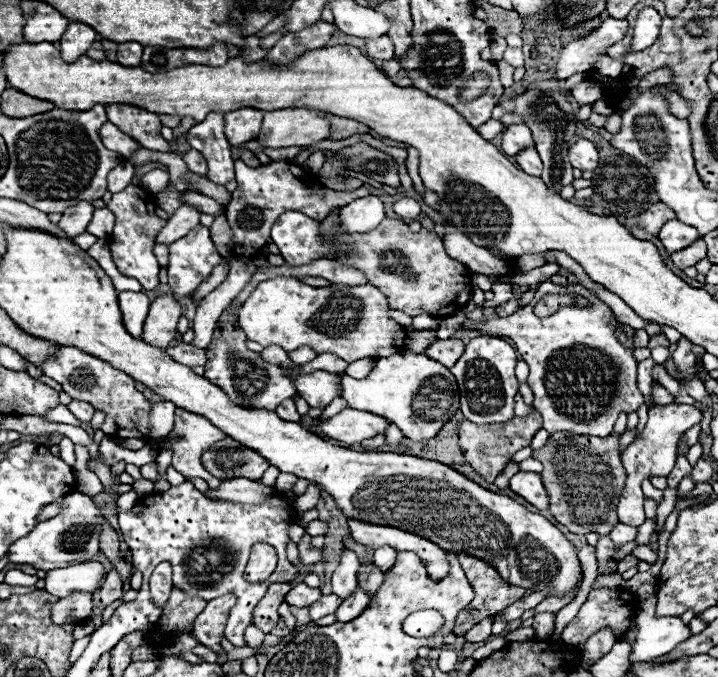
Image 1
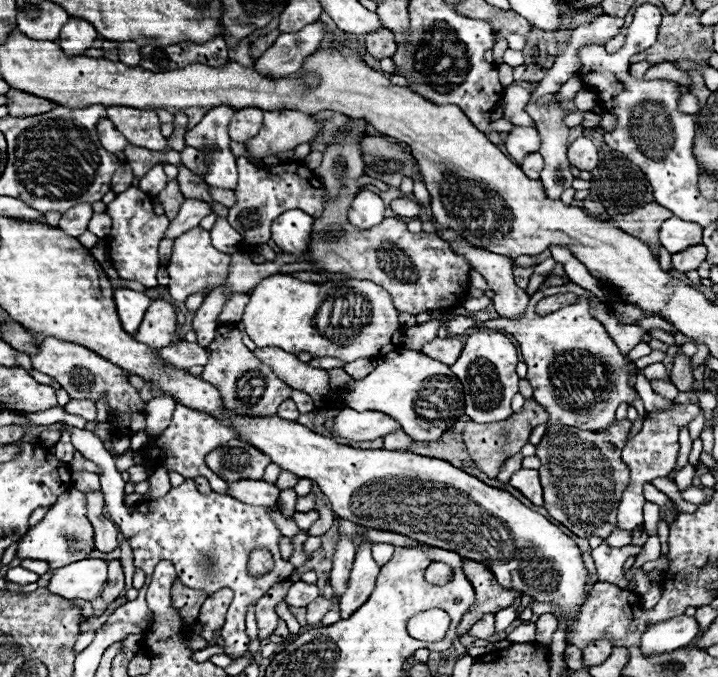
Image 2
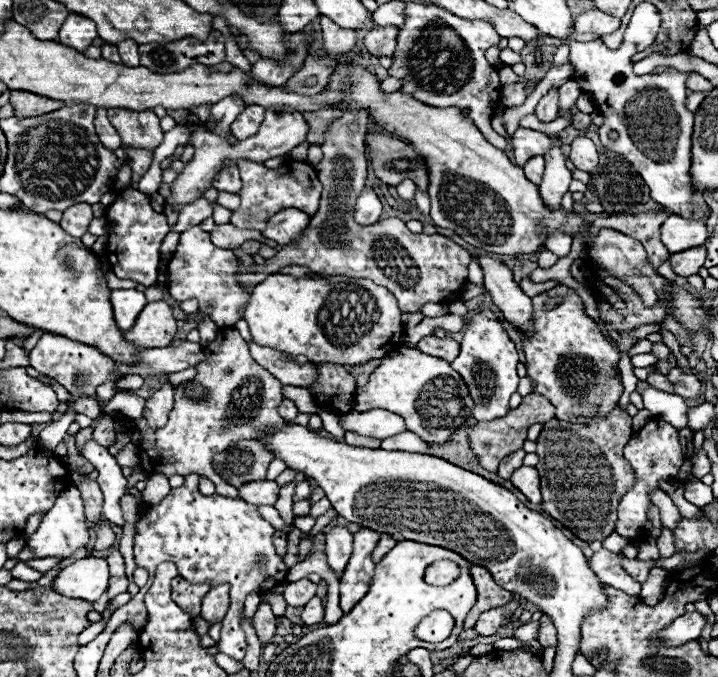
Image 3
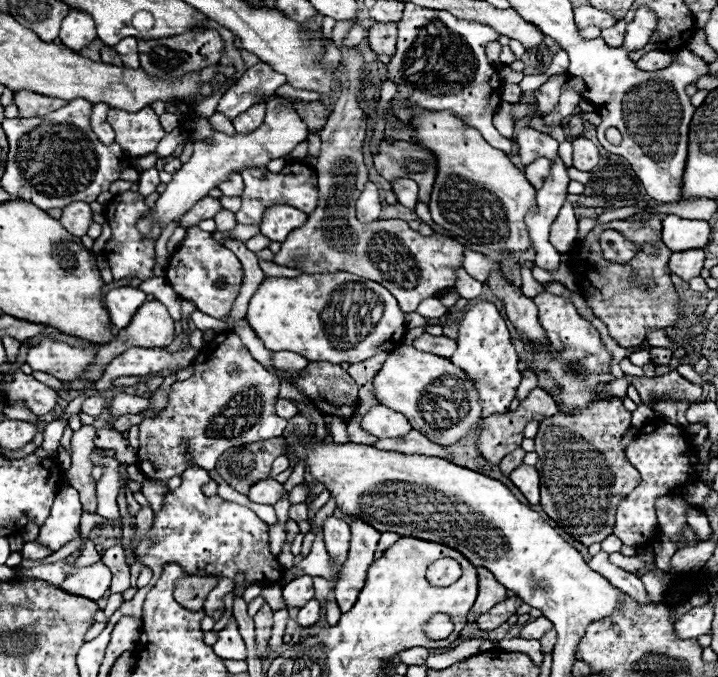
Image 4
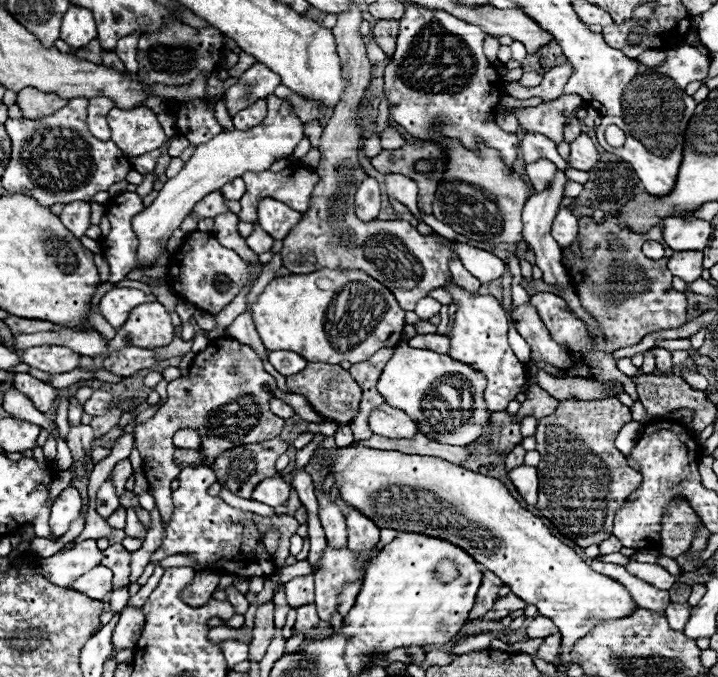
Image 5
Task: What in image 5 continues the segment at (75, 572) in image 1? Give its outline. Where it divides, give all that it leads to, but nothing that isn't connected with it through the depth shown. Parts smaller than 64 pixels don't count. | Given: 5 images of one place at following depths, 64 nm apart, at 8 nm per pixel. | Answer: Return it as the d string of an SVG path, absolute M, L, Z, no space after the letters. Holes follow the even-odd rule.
M100 564L90 572L82 574L76 582L72 582L72 588L88 594L90 598L102 600L108 592L112 592L112 570Z

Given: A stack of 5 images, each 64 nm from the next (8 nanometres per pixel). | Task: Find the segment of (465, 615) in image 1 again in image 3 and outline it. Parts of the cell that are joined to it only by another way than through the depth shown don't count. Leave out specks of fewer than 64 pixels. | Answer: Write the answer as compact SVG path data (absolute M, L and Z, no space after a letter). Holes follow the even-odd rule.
M470 566L470 570L472 570L472 578L476 582L476 588L478 588L478 600L476 600L474 608L468 612L464 628L474 628L476 620L478 620L478 616L482 612L504 606L504 604L508 604L512 600L512 592L498 586L494 582L492 574L488 574L488 570L484 570L480 566Z

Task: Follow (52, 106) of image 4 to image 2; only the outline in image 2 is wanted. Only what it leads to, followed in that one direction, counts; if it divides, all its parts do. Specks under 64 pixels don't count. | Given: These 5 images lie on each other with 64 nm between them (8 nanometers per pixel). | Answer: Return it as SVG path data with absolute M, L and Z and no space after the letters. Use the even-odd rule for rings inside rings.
M10 88L6 96L8 96L6 106L10 108L10 114L18 116L18 118L20 116L38 116L38 114L44 114L44 112L50 112L50 110L58 108L56 102L50 102L46 98L38 98L34 94L14 90L14 88Z

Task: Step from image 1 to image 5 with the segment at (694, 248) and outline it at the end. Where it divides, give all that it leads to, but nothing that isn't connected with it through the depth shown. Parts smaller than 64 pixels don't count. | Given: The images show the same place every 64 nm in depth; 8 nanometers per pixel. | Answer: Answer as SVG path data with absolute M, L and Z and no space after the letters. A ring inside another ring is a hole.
M696 252L674 254L668 262L668 270L672 272L672 276L678 276L686 284L692 284L702 274L702 254Z

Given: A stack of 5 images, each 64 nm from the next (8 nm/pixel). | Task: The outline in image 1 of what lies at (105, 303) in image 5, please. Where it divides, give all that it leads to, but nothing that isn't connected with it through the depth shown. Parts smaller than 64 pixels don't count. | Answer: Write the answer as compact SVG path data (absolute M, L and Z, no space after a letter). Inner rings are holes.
M124 290L124 292L118 294L118 304L120 304L120 310L122 310L122 320L124 320L126 330L128 330L132 336L140 338L142 326L144 326L148 308L150 308L148 296L146 296L144 292Z

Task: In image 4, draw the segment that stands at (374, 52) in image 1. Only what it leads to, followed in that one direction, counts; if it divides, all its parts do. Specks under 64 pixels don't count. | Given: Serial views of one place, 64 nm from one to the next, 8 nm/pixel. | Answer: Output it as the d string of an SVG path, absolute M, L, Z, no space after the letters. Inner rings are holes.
M376 22L368 30L368 44L370 44L370 48L376 54L388 54L388 56L392 56L394 50L396 50L396 36L398 36L396 24L392 24L392 22L388 22L388 24Z

